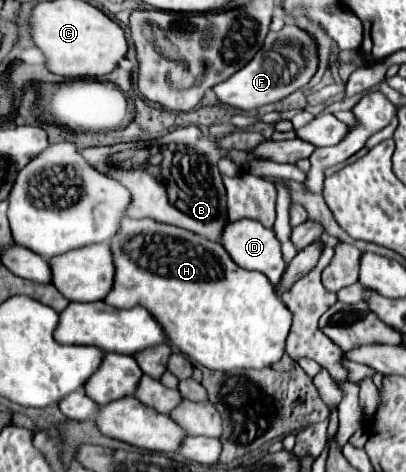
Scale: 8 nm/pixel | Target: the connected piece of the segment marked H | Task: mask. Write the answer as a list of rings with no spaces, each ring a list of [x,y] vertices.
[[[125,219],[121,231],[111,239],[115,259],[115,285],[107,295],[107,303],[117,309],[143,305],[167,331],[169,343],[189,359],[207,369],[263,369],[281,361],[285,341],[291,331],[291,311],[283,305],[275,287],[263,273],[241,269],[233,263],[221,243],[213,243],[201,235],[151,219]]]

